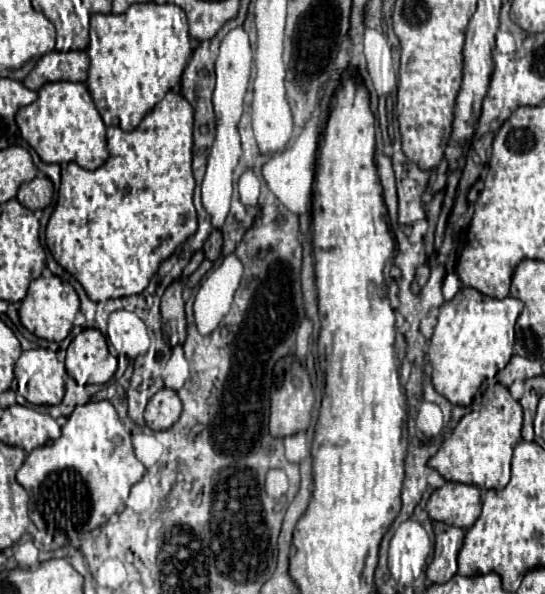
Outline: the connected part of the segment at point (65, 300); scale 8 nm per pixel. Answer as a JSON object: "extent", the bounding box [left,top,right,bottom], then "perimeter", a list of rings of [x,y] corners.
{"extent":[19,276,79,342],"perimeter":[[[49,276],[49,278],[37,278],[29,284],[27,296],[23,298],[21,306],[19,306],[19,316],[21,316],[21,324],[35,334],[37,338],[45,338],[45,340],[55,340],[61,342],[67,338],[67,334],[73,328],[73,320],[75,314],[79,312],[79,296],[73,290],[73,286],[69,282],[63,282],[57,276]]]}

